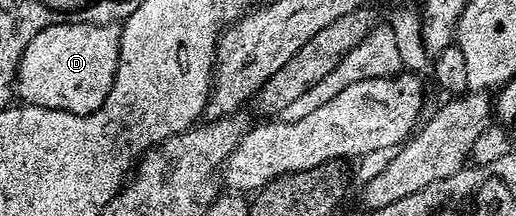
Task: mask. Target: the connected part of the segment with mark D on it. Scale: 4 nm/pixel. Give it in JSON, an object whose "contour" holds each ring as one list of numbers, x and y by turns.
{"contour":[[65,22,44,28,24,48,24,56,18,65,16,94,25,105,63,110,73,114,91,114,104,104,114,83,118,57,120,56,121,29,114,24,92,24,91,22]]}

